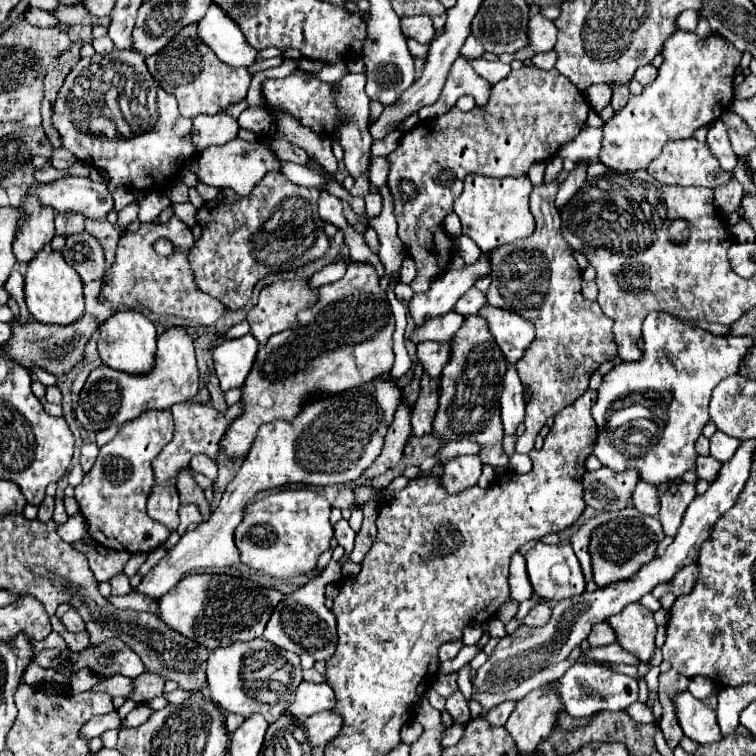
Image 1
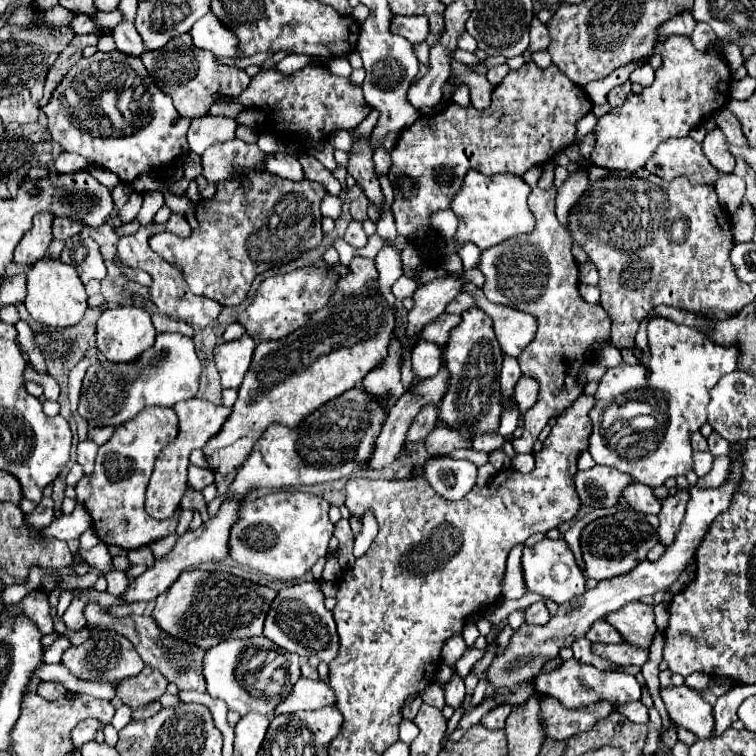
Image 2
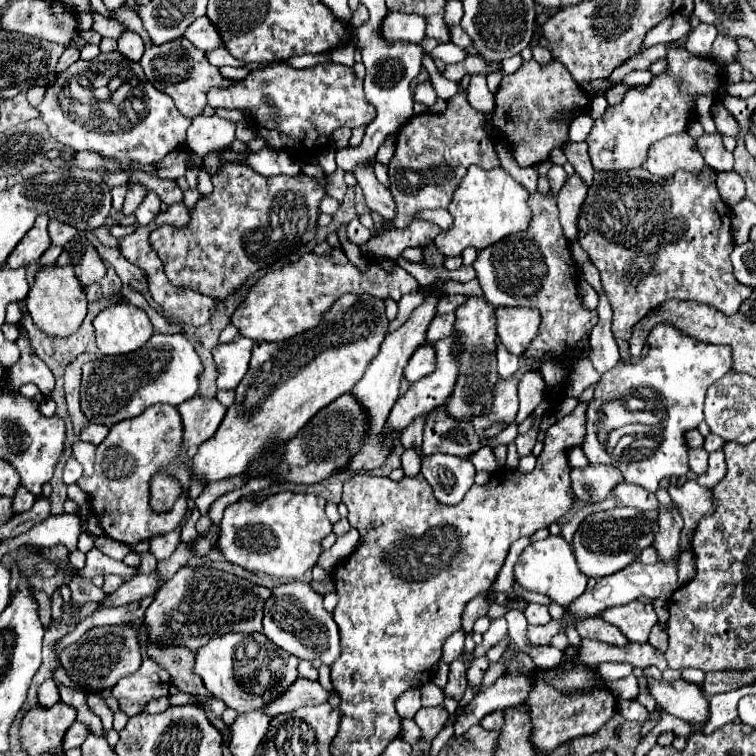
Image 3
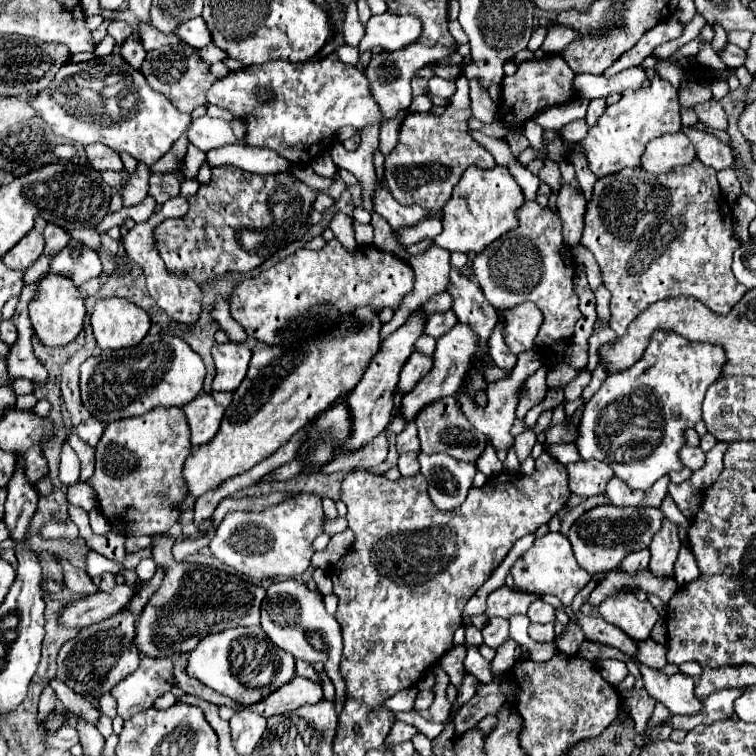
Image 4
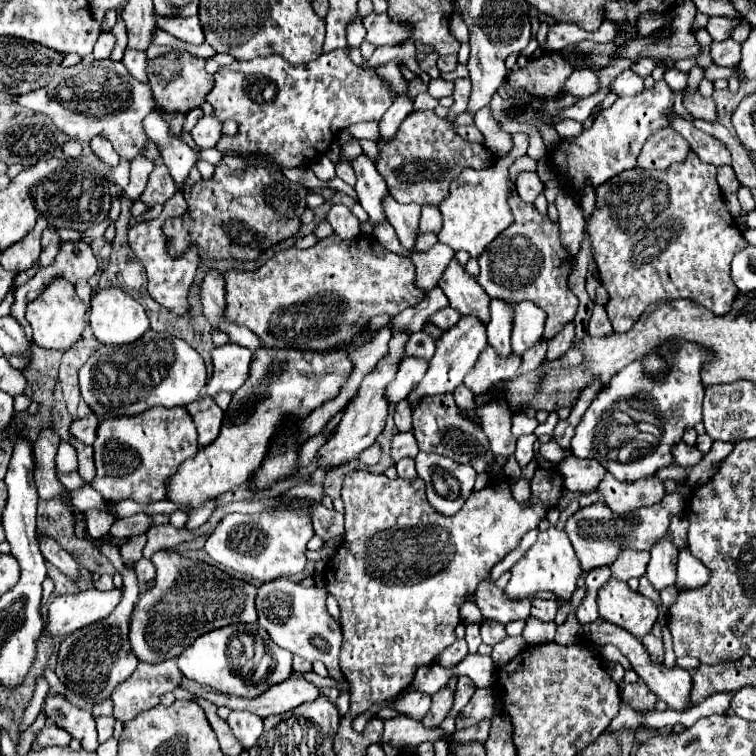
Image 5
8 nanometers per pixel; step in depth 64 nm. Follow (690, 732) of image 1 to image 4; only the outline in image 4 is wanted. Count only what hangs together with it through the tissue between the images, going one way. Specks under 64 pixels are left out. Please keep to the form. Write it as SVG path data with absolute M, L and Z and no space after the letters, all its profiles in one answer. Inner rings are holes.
M640 666L640 672L648 694L654 700L662 702L670 710L670 714L680 714L680 716L698 714L700 706L704 706L702 700L696 698L694 694L694 680L690 676L684 674L666 676L660 670L648 666Z

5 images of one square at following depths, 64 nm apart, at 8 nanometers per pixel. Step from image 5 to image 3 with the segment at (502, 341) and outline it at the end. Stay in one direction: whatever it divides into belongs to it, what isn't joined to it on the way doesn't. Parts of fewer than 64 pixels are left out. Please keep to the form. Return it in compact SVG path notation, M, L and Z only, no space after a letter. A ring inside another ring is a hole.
M498 344L496 356L498 356L498 372L500 372L500 378L502 380L510 380L518 372L518 362L520 360L516 356L512 356L502 344Z

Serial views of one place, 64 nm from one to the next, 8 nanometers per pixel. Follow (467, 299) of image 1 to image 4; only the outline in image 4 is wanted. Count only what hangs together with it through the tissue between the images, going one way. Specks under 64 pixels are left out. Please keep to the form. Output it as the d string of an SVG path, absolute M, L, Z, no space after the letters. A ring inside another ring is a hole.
M438 294L434 298L430 298L426 304L422 304L420 308L426 312L426 314L436 314L436 312L448 312L452 306L452 296L450 294Z

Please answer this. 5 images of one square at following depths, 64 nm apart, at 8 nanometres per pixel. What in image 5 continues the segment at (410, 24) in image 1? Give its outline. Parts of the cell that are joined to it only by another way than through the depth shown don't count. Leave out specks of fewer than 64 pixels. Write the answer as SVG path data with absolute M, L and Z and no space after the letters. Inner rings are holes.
M370 14L364 20L366 42L374 46L398 46L412 36L412 26L408 22L392 22L388 14Z

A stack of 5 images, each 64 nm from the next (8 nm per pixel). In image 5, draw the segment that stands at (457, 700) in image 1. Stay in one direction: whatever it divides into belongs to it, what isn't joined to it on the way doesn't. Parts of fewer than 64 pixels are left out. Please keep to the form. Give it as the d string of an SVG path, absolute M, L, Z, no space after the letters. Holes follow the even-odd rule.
M456 640L452 646L448 646L448 650L444 650L438 658L436 658L436 664L444 666L444 668L454 668L458 666L468 654L468 646L464 640Z

